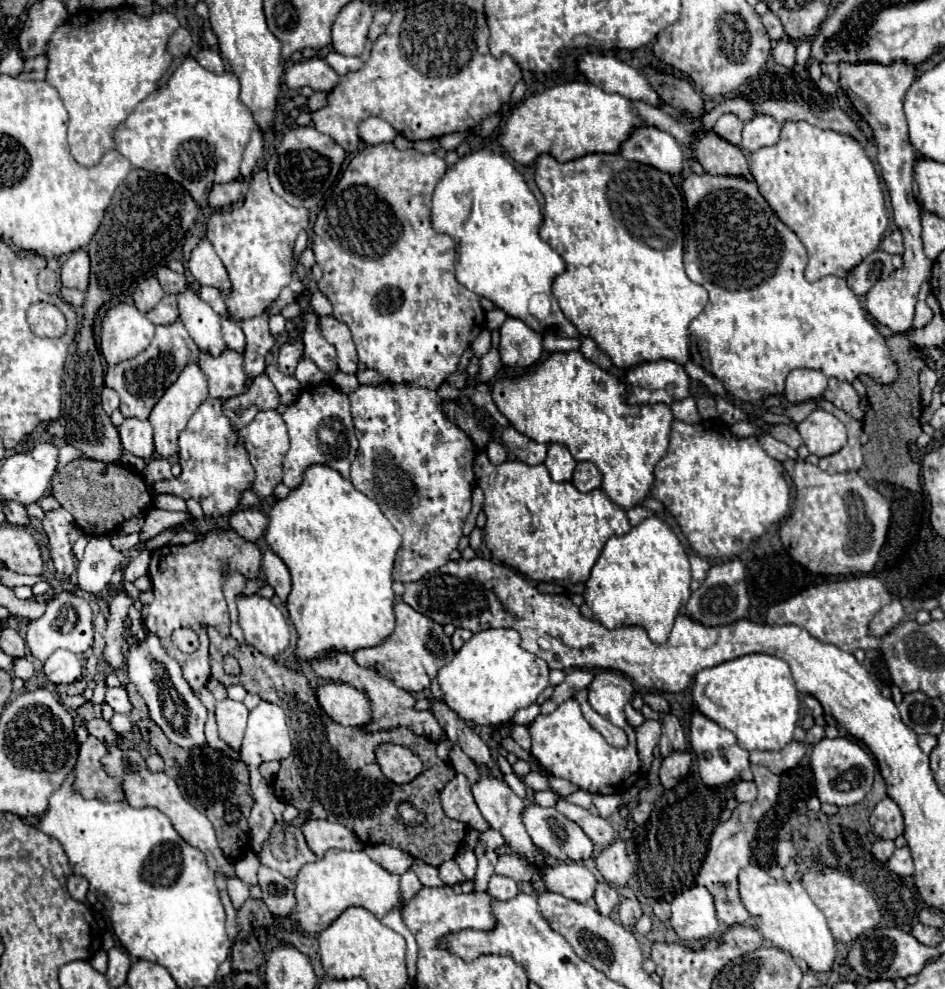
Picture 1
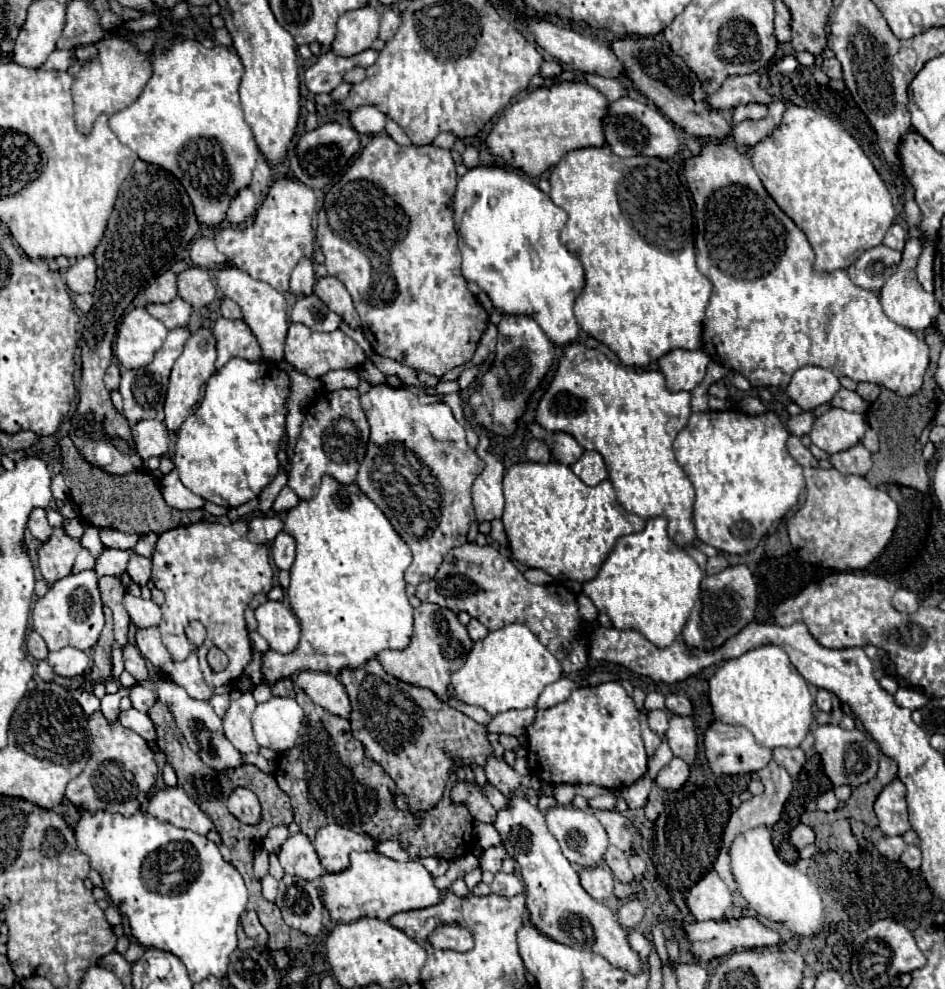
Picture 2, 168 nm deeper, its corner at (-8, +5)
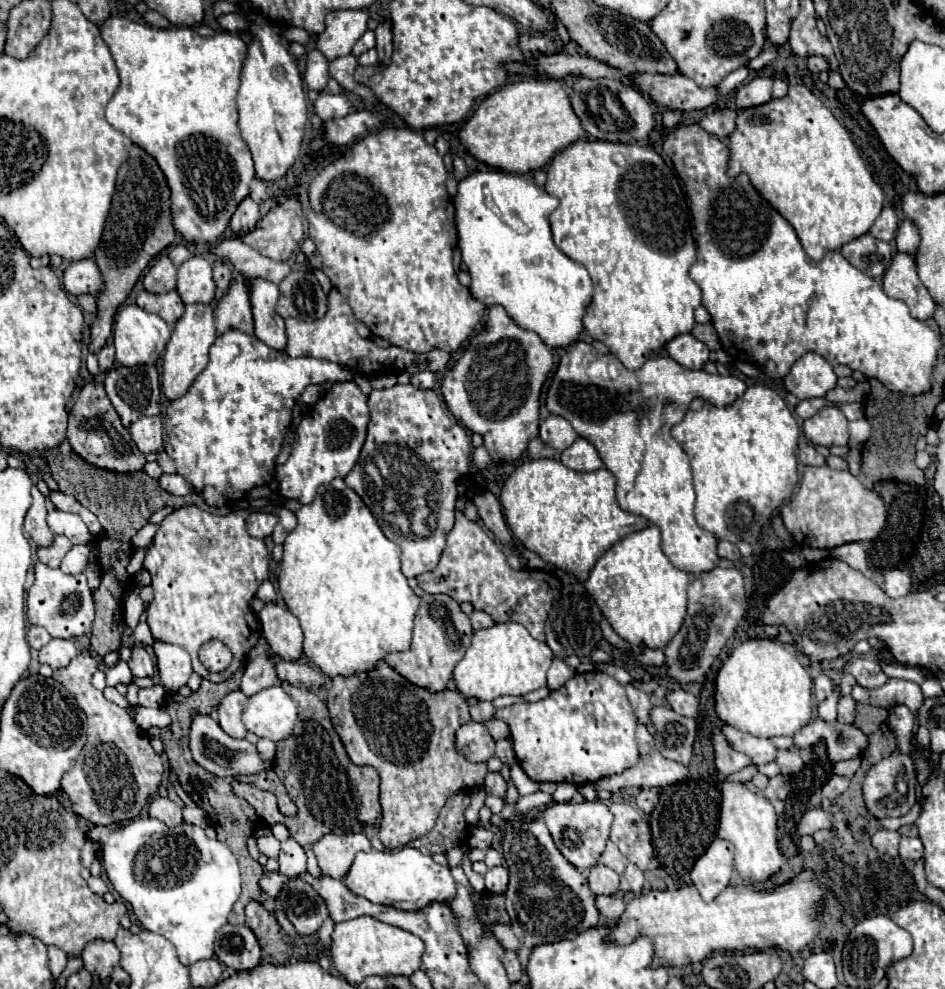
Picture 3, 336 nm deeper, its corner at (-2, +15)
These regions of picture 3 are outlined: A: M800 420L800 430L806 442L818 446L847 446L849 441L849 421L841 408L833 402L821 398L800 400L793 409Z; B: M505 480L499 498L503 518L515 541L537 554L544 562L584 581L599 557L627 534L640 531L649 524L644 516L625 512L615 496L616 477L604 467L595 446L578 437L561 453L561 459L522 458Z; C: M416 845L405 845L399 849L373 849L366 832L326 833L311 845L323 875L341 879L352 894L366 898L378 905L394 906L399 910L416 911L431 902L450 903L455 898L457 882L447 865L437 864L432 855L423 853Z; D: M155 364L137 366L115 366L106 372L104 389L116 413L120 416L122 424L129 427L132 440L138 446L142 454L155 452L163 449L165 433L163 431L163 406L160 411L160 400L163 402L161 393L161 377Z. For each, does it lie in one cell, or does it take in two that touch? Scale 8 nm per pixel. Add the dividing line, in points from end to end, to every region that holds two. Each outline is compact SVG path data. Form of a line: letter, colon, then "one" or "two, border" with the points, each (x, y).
A: two, border (833, 404), (824, 405), (810, 417), (800, 422)
B: two, border (561, 459), (564, 464), (577, 471), (592, 471), (603, 467)
C: two, border (372, 849), (360, 850), (353, 858), (345, 874), (340, 878)
D: two, border (161, 415), (141, 415), (128, 426)

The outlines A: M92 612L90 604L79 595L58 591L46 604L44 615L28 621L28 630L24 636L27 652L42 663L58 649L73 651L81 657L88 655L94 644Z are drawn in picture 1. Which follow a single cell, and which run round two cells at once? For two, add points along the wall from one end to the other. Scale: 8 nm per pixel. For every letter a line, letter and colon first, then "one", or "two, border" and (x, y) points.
A: one

